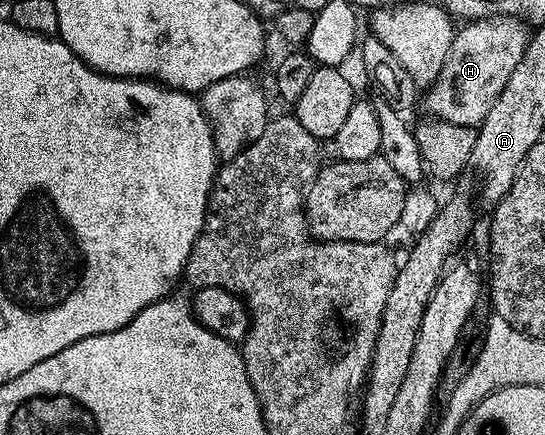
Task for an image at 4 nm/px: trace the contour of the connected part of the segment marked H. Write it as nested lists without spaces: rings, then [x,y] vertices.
[[[492,18],[474,19],[456,28],[453,44],[443,61],[437,79],[424,92],[425,107],[434,119],[442,119],[451,125],[463,125],[474,129],[481,126],[487,113],[498,106],[499,100],[505,94],[507,77],[511,77],[511,69],[515,62],[515,51],[509,43],[493,43]]]

